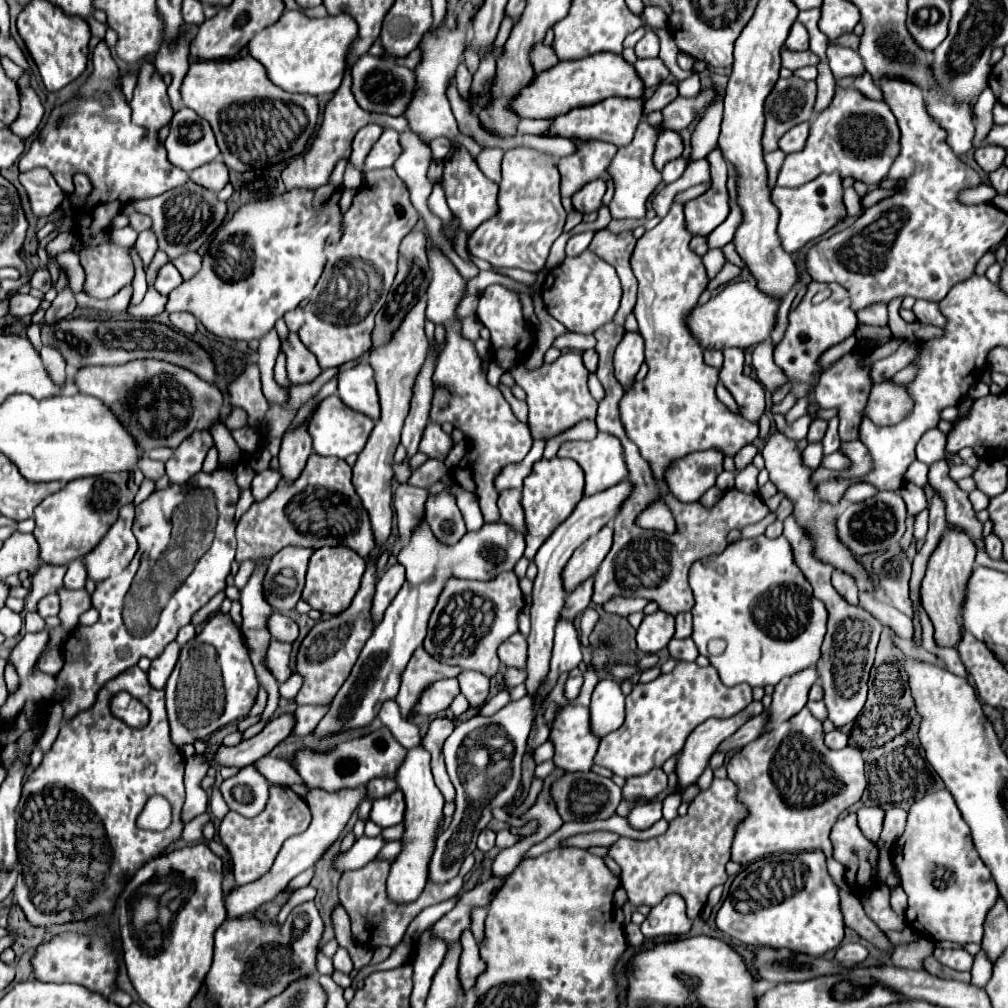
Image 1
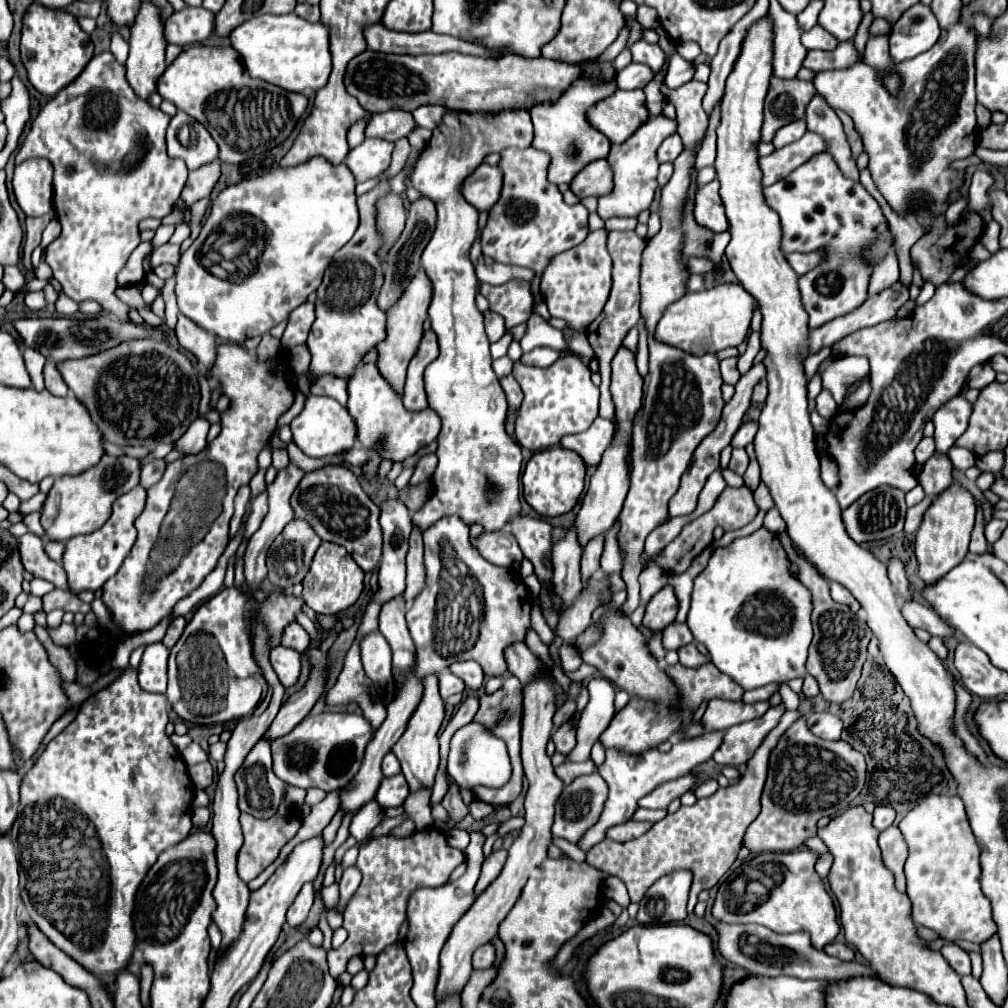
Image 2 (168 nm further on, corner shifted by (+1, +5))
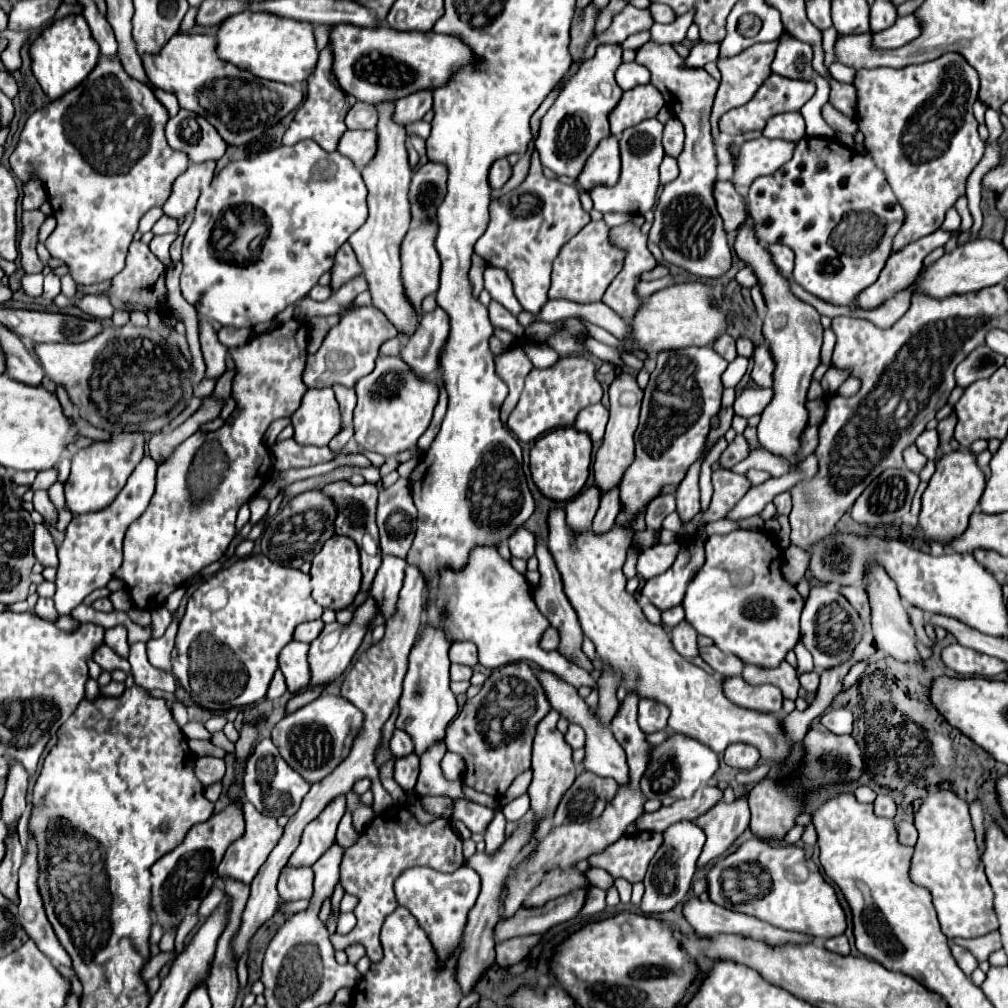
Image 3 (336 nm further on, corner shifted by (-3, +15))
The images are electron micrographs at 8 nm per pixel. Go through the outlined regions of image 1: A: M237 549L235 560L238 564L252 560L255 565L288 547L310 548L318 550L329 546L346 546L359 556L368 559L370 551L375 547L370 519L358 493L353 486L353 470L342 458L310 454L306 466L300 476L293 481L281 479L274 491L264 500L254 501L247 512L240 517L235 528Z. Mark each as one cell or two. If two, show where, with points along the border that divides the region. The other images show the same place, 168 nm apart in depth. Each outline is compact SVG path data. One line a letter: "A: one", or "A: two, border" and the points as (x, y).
A: one

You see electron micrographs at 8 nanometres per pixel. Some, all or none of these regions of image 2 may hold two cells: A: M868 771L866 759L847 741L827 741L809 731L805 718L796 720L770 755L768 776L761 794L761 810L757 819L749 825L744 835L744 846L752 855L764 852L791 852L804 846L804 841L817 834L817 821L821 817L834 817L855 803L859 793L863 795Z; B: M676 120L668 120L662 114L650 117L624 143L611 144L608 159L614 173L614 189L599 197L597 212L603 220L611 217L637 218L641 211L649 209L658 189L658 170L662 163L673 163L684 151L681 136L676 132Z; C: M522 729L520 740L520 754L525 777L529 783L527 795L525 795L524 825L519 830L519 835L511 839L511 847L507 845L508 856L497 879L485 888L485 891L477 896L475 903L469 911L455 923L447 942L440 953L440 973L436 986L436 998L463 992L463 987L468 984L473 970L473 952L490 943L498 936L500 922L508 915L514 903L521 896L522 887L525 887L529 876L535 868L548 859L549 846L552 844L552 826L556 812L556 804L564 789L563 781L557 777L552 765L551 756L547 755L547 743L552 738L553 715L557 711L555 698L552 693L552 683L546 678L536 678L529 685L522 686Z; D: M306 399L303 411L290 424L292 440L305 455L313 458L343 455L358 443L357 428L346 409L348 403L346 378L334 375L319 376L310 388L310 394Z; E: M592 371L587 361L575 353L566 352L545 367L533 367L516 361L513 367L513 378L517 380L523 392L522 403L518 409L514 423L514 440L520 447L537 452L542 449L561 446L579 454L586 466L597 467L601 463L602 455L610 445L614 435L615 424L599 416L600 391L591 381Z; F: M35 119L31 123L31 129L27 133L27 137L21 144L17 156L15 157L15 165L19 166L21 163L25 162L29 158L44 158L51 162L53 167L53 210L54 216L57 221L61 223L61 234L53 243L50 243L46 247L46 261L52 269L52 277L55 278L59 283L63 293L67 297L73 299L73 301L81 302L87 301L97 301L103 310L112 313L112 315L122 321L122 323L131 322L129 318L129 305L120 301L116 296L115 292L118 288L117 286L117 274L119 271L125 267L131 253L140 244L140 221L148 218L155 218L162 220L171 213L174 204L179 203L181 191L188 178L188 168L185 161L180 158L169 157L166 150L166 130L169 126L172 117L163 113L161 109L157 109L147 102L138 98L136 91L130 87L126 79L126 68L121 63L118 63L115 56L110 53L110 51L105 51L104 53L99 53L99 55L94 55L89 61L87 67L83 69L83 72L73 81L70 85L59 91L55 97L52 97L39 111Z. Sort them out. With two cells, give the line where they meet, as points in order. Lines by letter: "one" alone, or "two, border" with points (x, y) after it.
A: one
B: two, border (676, 132), (669, 134), (658, 146), (656, 158), (659, 164)
C: one
D: two, border (310, 394), (329, 396), (345, 406)
E: two, border (598, 415), (584, 430), (573, 434), (566, 434), (559, 441), (560, 445)
F: one

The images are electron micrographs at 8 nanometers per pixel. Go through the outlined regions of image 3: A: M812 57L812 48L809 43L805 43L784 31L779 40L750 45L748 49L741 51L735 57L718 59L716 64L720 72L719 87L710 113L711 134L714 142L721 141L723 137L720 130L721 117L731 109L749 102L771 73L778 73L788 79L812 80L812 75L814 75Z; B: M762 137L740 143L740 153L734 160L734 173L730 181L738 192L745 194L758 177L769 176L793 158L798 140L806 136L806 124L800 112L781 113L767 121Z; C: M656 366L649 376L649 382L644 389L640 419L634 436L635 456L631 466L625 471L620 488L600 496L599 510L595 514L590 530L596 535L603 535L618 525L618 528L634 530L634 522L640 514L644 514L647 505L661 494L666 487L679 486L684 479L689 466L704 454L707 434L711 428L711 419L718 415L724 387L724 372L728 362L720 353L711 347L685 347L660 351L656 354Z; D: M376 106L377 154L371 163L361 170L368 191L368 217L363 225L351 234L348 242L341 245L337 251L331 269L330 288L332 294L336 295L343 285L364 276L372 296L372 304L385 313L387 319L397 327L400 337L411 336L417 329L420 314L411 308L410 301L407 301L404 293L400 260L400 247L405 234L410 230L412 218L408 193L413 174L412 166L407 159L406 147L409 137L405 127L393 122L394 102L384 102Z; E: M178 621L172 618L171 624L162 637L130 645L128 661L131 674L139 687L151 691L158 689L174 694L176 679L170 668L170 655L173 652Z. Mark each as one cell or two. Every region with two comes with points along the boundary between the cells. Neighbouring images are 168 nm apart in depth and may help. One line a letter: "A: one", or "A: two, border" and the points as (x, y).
A: two, border (778, 40), (770, 65), (772, 72)
B: two, border (763, 136), (780, 138), (797, 141)
C: two, border (618, 488), (619, 509), (614, 520), (615, 523)
D: two, border (348, 242), (356, 255), (364, 275)
E: two, border (146, 644), (148, 660), (155, 667), (171, 672)

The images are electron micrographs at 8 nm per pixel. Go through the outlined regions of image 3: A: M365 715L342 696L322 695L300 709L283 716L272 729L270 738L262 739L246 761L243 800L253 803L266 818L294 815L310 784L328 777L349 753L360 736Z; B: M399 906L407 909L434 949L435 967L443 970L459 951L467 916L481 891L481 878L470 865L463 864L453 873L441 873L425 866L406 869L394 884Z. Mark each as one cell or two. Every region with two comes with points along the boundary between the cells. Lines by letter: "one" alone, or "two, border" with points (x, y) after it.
A: two, border (271, 737), (279, 755), (310, 783)
B: one

